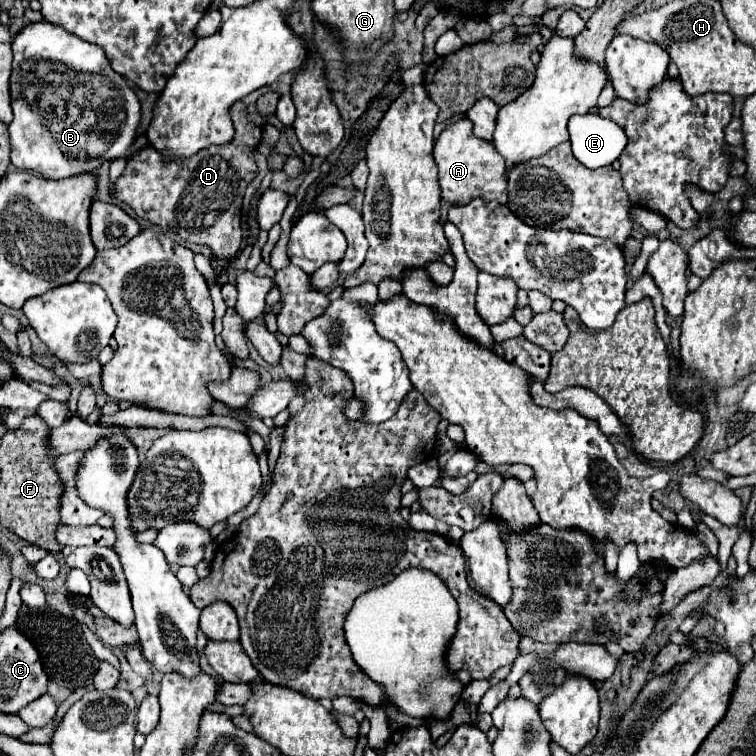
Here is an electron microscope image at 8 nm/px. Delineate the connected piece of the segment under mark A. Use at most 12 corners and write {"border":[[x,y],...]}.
{"border":[[464,117],[434,143],[442,201],[506,205],[504,159]]}

